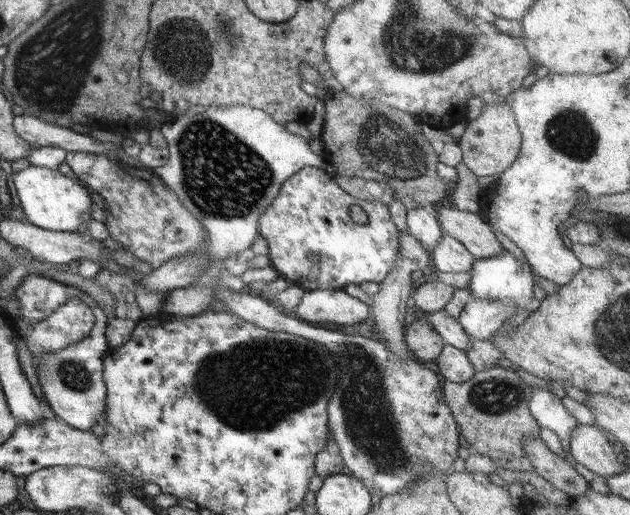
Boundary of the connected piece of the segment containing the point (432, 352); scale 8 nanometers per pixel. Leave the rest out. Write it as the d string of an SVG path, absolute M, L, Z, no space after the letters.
M418 316L405 327L405 343L416 360L431 365L445 346L441 336L431 327L428 316Z

